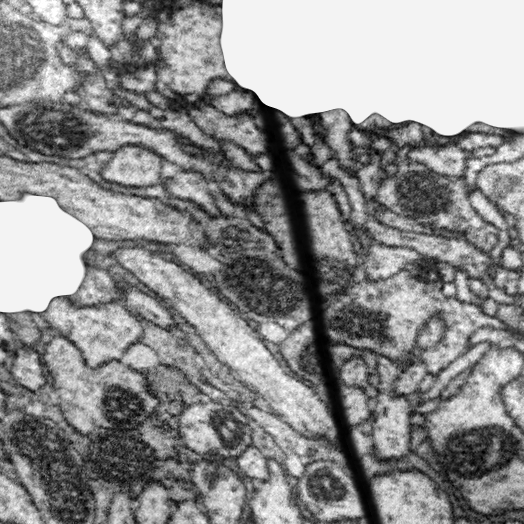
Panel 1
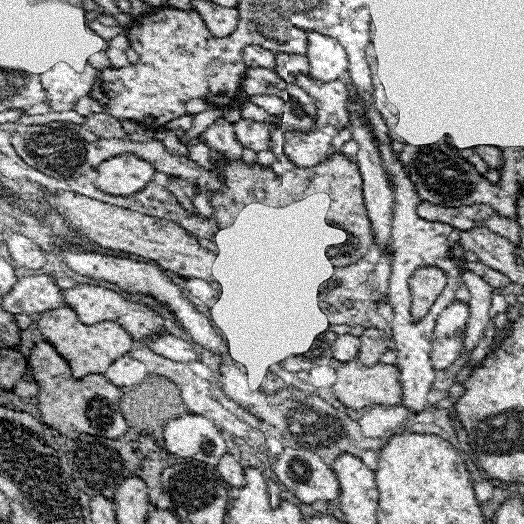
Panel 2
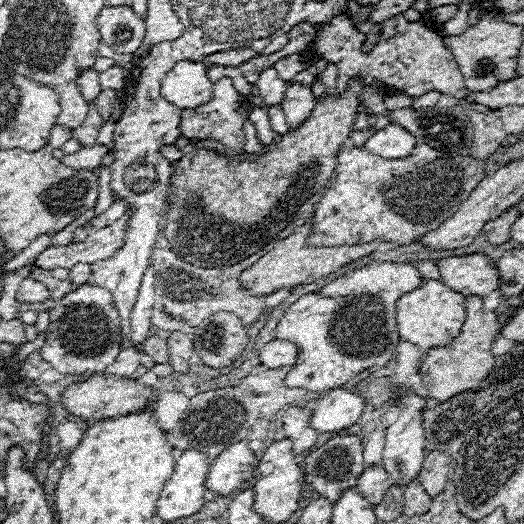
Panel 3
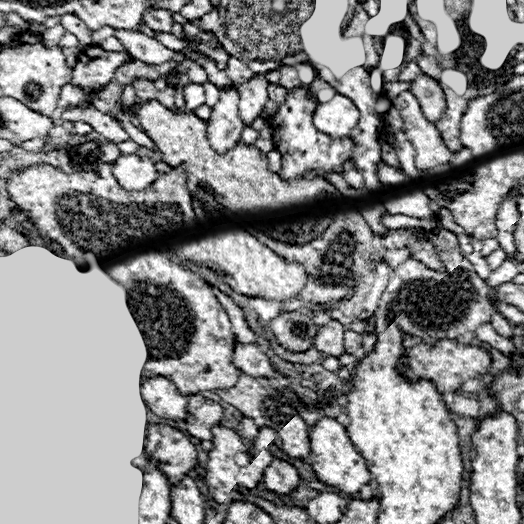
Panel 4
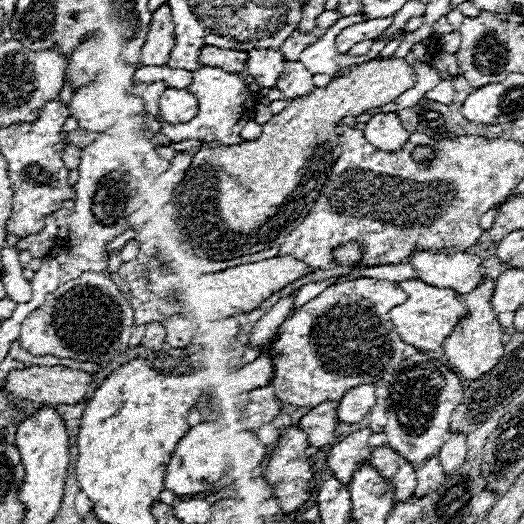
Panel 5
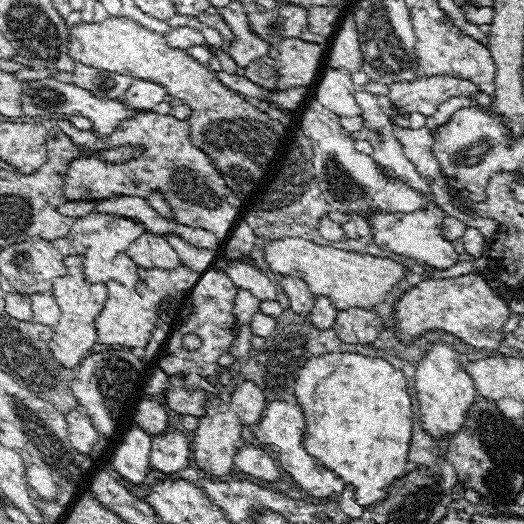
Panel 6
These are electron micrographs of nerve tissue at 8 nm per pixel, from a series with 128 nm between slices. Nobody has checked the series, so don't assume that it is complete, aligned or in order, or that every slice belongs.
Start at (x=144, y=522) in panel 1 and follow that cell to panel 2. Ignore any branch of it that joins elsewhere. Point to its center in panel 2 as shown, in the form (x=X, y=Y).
(x=132, y=495)

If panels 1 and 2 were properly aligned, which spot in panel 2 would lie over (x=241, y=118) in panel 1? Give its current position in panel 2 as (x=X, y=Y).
(x=216, y=139)

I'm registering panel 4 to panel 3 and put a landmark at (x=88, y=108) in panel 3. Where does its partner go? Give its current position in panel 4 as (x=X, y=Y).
(x=431, y=135)

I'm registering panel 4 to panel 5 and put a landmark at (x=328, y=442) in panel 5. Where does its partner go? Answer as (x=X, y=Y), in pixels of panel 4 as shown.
(x=184, y=428)

